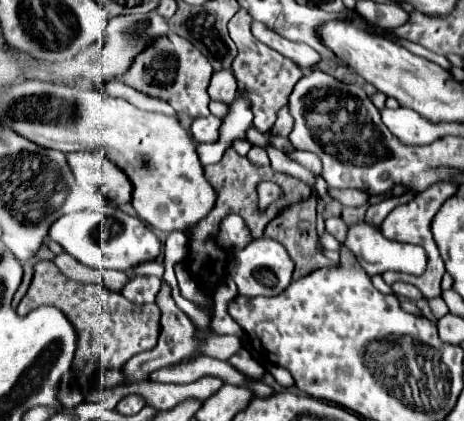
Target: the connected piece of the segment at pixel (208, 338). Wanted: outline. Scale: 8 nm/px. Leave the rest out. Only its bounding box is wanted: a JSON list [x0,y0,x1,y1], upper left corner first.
[123,281,241,385]

